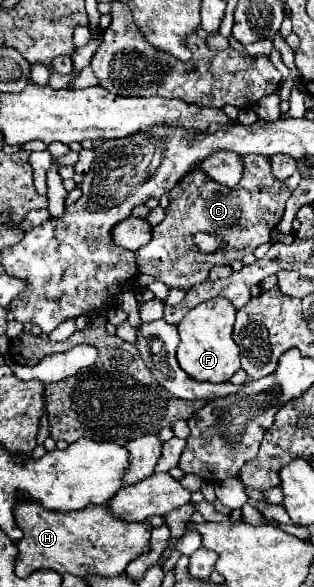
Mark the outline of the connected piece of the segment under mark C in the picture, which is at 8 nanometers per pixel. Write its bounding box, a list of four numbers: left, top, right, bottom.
[136,154,290,290]

